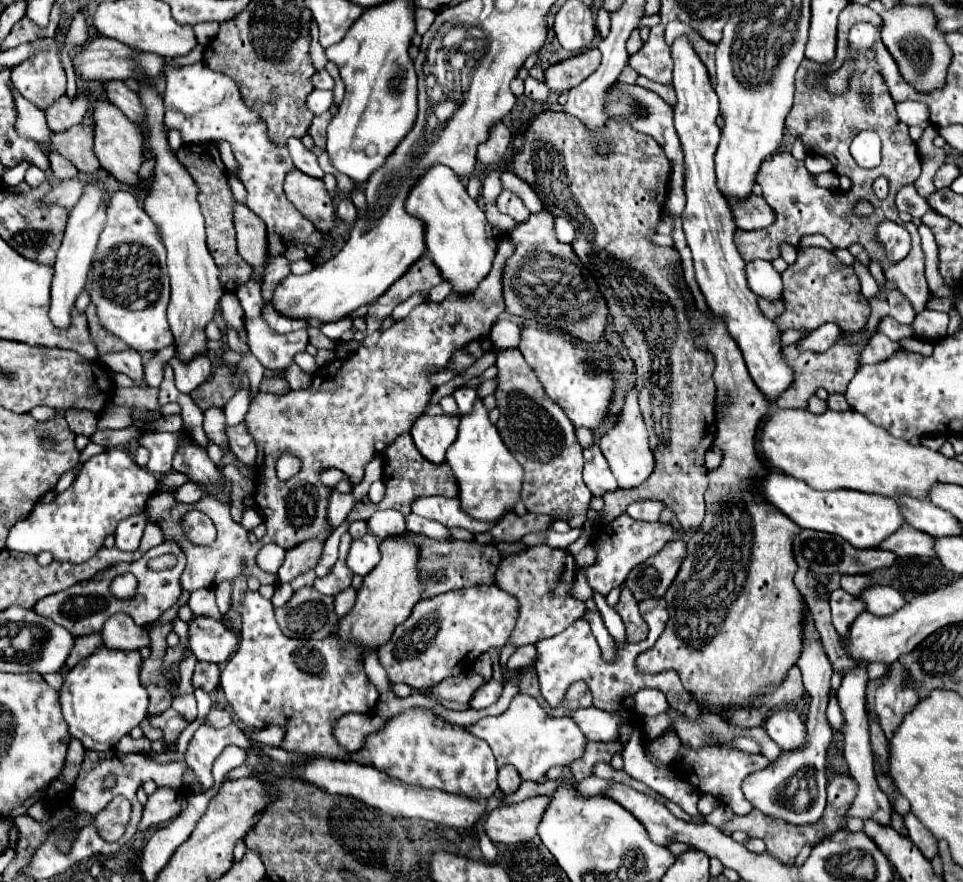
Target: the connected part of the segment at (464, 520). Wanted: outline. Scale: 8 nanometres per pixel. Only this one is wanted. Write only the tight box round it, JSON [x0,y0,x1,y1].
[411,495,490,533]

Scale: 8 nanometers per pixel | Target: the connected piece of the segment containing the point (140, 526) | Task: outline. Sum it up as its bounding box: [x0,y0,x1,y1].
[116,513,146,553]

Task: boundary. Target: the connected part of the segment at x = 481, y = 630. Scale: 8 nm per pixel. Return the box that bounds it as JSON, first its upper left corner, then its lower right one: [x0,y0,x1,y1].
[378,585,518,691]

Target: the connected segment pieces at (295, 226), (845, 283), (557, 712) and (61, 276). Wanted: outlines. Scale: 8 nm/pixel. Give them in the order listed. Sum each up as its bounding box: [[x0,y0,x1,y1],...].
[[162,61,334,263],[774,247,870,331],[544,681,592,717],[50,183,106,329]]

